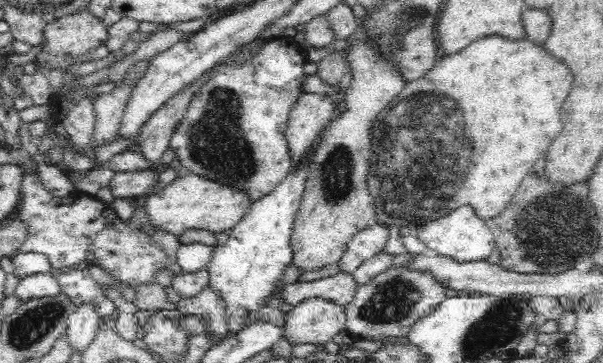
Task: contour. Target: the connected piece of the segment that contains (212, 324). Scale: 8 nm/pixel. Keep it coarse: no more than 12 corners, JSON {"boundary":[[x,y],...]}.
{"boundary":[[210,287],[177,303],[210,332],[228,332],[225,302]]}

